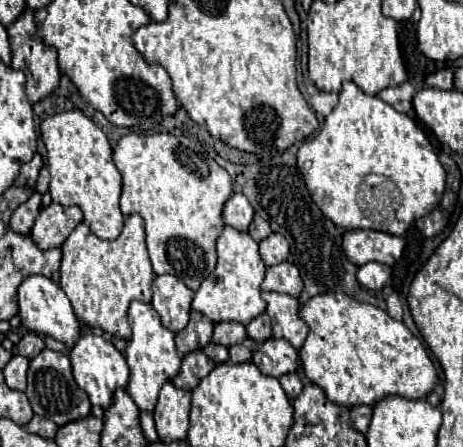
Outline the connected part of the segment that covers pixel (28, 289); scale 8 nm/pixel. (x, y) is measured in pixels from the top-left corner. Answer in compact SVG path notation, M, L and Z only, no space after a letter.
M28 276L22 280L20 288L18 288L18 314L22 324L42 336L54 336L60 342L66 342L68 346L72 346L72 342L76 342L76 338L80 338L80 322L70 306L68 296L62 292L62 288L46 278L46 276Z

